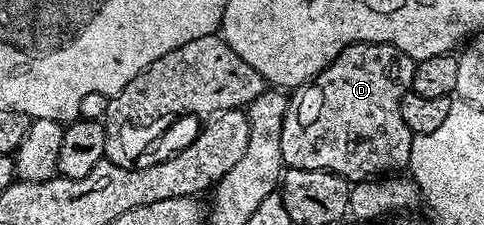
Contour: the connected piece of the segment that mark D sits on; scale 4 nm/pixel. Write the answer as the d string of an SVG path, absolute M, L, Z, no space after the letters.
M357 42L348 48L344 48L337 54L326 67L314 77L313 82L307 82L301 87L295 98L291 97L286 104L284 112L284 124L280 132L280 152L283 163L289 168L316 168L317 170L327 170L333 174L349 180L351 183L358 183L362 179L373 179L375 176L385 175L387 172L398 172L401 168L410 165L410 149L412 148L412 135L408 124L404 124L404 116L400 116L400 100L410 90L414 67L416 63L413 58L409 58L400 48L390 46L387 42Z

